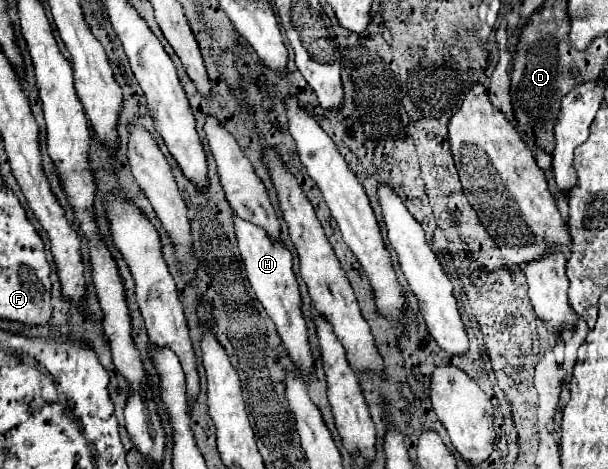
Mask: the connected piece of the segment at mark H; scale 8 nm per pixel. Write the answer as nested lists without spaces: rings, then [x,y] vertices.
[[[233,212],[233,222],[235,222],[239,252],[245,262],[245,272],[251,282],[251,288],[255,290],[263,308],[267,310],[269,318],[275,322],[277,332],[281,336],[287,352],[291,354],[293,362],[303,370],[303,374],[309,374],[311,366],[313,366],[313,356],[311,356],[311,350],[307,344],[307,324],[301,314],[301,296],[299,296],[297,278],[291,268],[293,266],[291,252],[285,248],[285,244],[281,240],[273,240],[265,232],[265,228],[239,218],[235,212]]]

